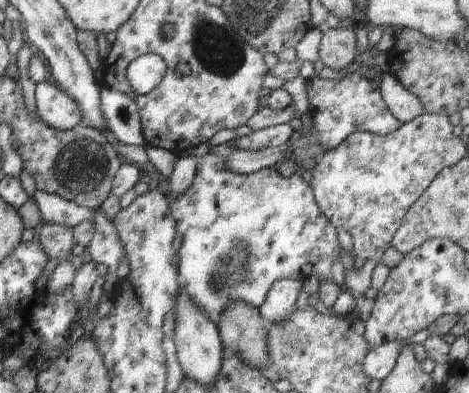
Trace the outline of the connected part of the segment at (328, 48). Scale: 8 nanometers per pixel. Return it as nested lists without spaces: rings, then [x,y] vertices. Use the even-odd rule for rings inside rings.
[[[337,26],[323,29],[320,45],[314,56],[317,56],[325,67],[334,71],[348,68],[357,57],[353,28]]]

